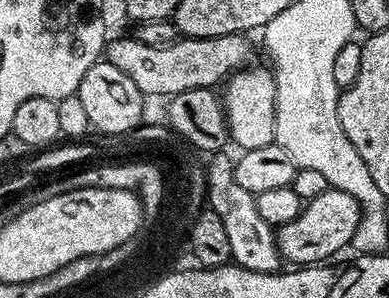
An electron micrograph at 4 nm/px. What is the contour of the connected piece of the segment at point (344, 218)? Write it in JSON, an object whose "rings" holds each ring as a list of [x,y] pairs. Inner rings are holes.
{"rings":[[[336,187],[330,188],[318,197],[306,200],[303,211],[293,221],[285,221],[277,228],[275,240],[280,256],[291,265],[319,265],[330,255],[335,255],[343,246],[354,240],[357,229],[363,221],[363,210],[359,208],[357,197],[349,197]]]}

